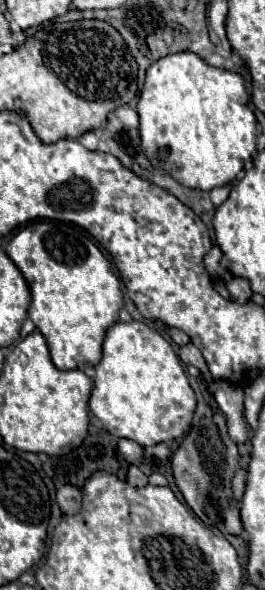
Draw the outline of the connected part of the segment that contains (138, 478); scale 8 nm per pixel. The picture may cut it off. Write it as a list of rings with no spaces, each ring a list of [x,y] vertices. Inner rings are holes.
[[[129,467],[127,469],[127,483],[133,485],[133,487],[143,487],[147,483],[147,477],[137,469],[137,467]]]

